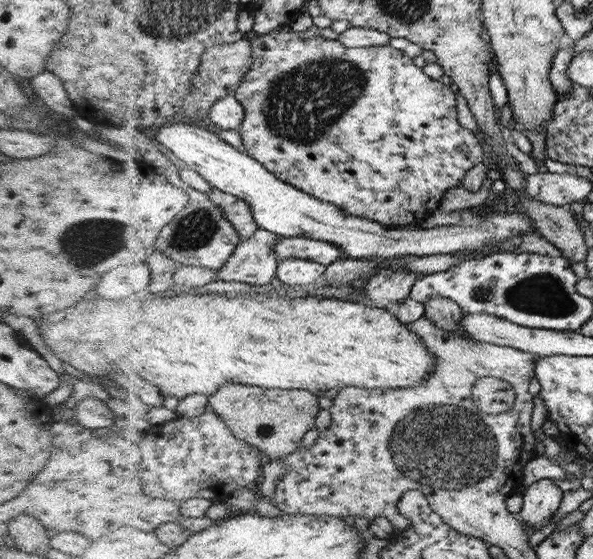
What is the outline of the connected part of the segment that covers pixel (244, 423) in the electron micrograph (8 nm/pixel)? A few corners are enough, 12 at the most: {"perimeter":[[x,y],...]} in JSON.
{"perimeter":[[228,383],[209,398],[275,461],[316,428],[320,393]]}

